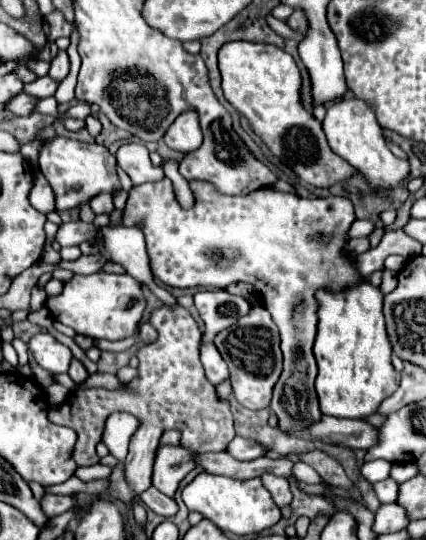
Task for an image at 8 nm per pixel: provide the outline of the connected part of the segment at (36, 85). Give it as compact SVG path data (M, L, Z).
M39 77L33 83L27 83L23 87L23 93L33 95L35 99L43 99L43 97L51 97L57 91L57 85L59 85L59 81L55 81L51 77Z

